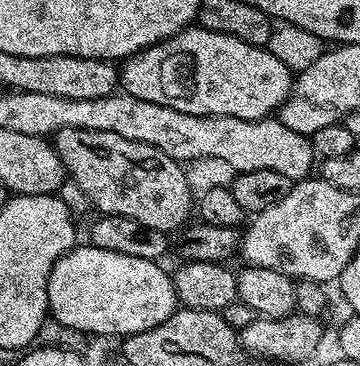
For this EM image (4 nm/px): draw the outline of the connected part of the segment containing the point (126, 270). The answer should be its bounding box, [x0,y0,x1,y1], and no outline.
[48,247,176,338]

